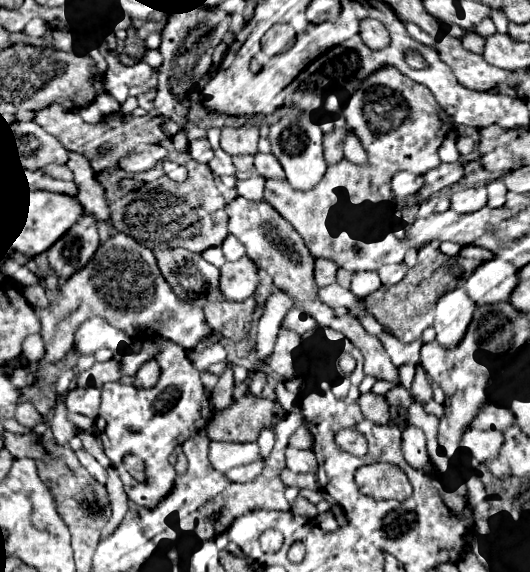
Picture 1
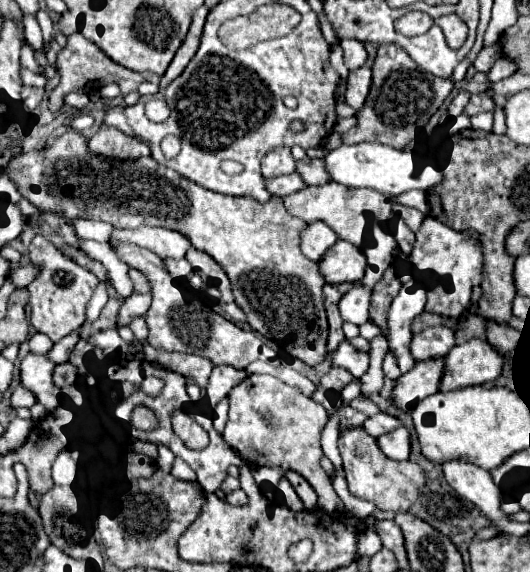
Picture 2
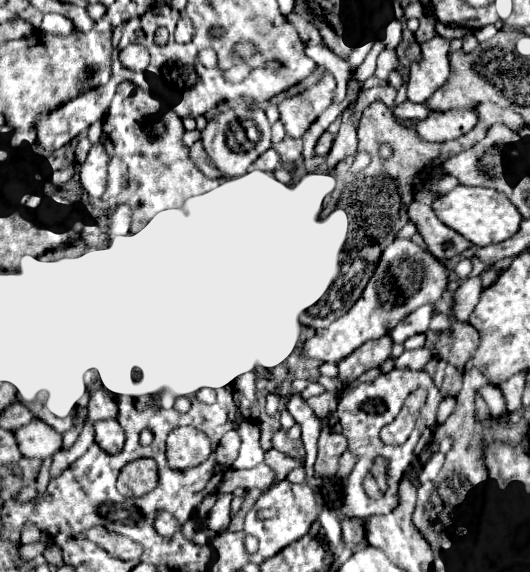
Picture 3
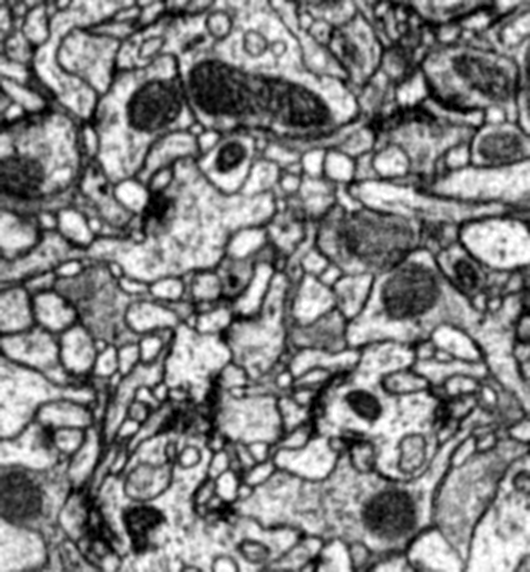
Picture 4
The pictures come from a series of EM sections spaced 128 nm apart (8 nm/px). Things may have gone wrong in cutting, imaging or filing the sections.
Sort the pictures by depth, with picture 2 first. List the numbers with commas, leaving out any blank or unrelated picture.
2, 4, 1, 3

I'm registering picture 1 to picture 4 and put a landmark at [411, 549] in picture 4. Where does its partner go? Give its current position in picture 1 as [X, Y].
[132, 554]

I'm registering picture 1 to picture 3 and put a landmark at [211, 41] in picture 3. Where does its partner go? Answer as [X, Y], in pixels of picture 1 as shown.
[310, 26]

